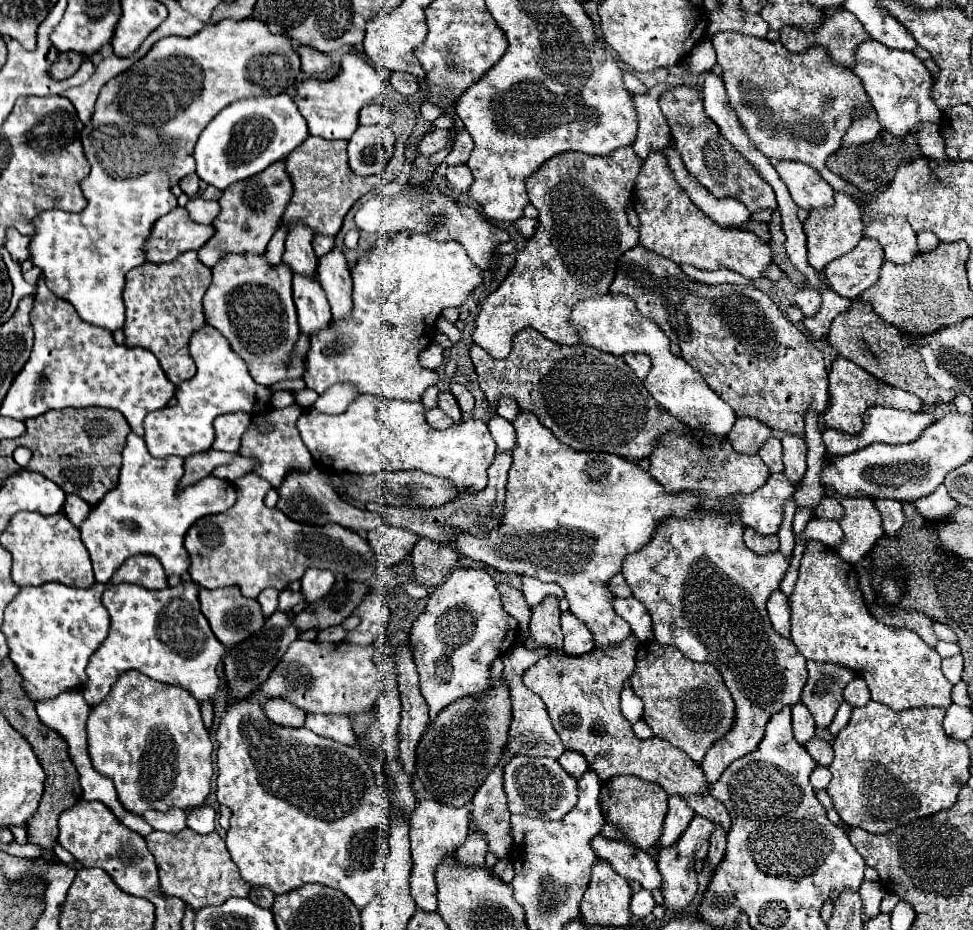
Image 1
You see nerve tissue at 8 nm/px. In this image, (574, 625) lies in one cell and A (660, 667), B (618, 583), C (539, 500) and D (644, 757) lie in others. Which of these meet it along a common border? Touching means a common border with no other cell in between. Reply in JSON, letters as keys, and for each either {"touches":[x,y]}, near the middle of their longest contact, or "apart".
{"A":"apart","B":"apart","C":{"touches":[585,625]},"D":{"touches":[577,655]}}

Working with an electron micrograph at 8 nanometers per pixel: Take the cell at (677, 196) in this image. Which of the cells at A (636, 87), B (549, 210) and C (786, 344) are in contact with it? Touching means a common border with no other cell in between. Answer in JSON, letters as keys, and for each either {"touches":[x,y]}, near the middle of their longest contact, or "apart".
{"A":"apart","B":{"touches":[636,181]},"C":{"touches":[657,254]}}

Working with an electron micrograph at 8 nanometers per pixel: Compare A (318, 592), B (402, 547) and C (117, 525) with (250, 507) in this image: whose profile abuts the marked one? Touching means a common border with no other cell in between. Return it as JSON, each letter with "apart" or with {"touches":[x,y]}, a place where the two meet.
{"A":{"touches":[319,569]},"B":{"touches":[374,550]},"C":{"touches":[202,517]}}

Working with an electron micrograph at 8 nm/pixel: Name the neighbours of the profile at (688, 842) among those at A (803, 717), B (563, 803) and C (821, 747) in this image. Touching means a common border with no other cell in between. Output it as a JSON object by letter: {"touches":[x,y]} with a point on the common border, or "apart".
{"A":"apart","B":"apart","C":"apart"}

